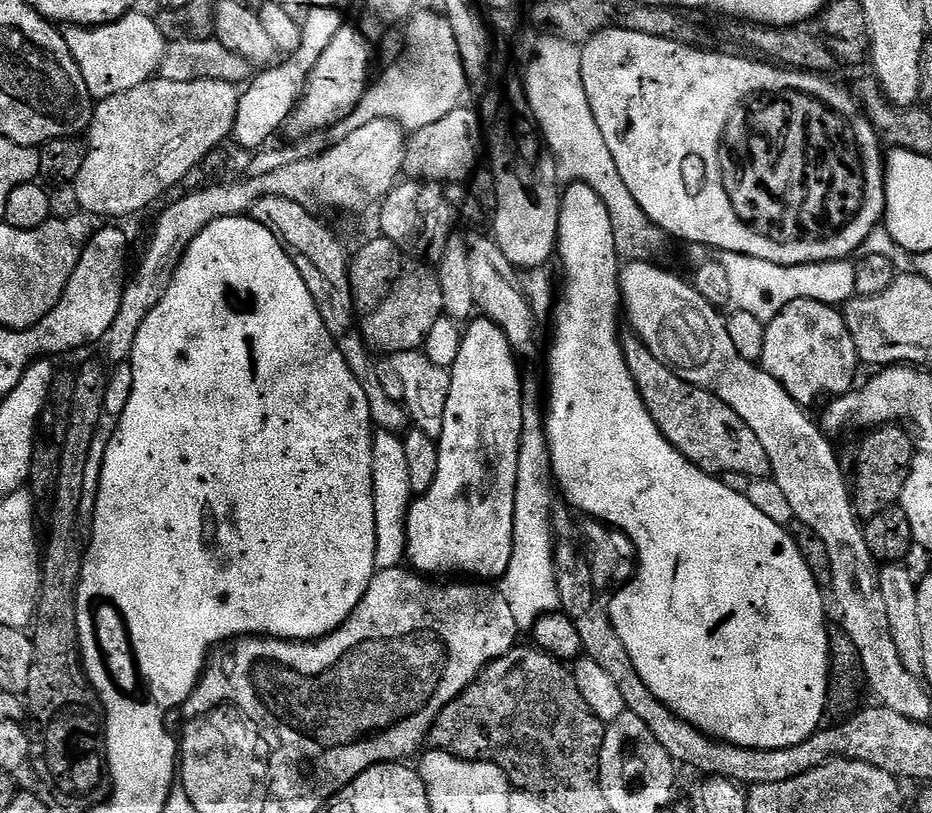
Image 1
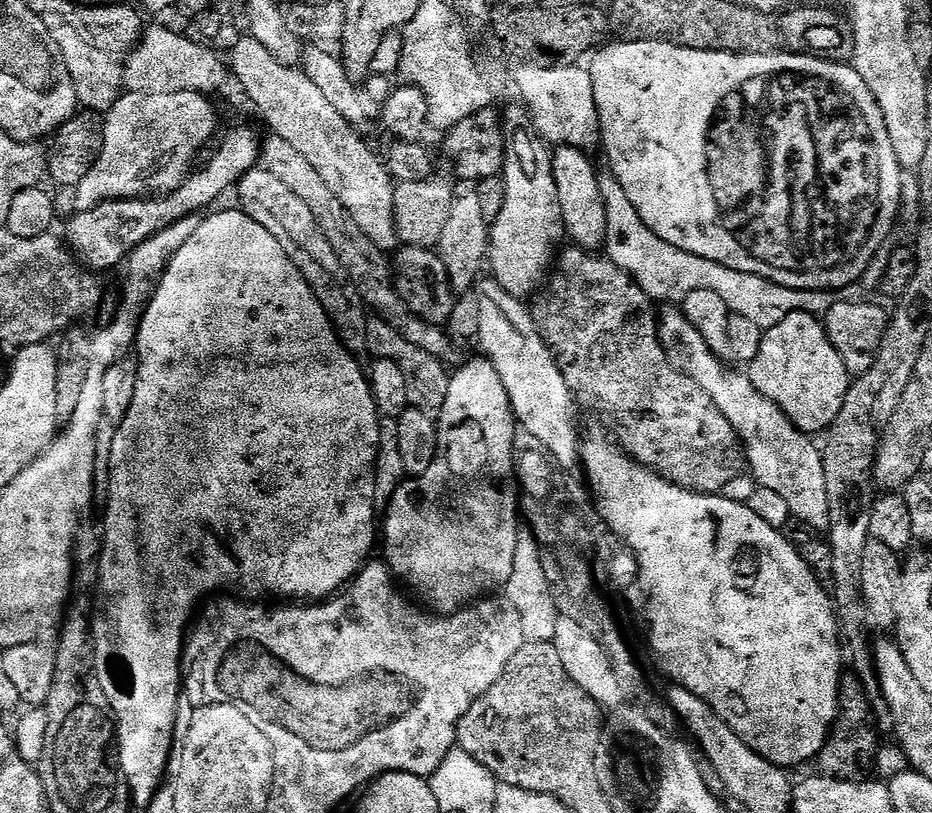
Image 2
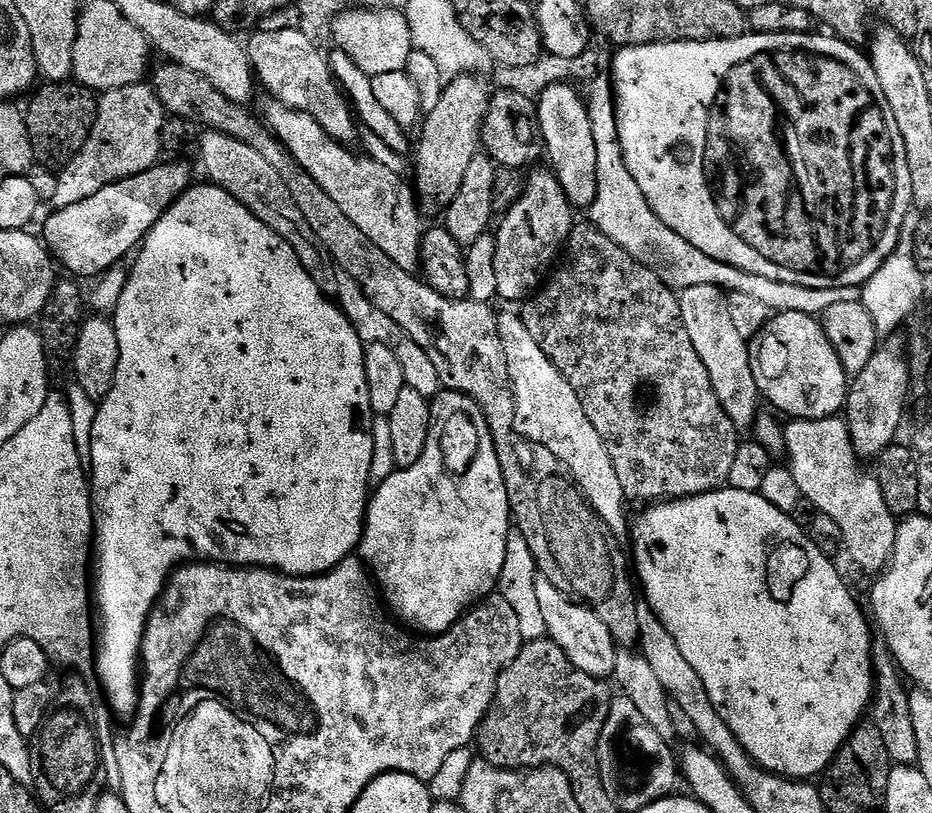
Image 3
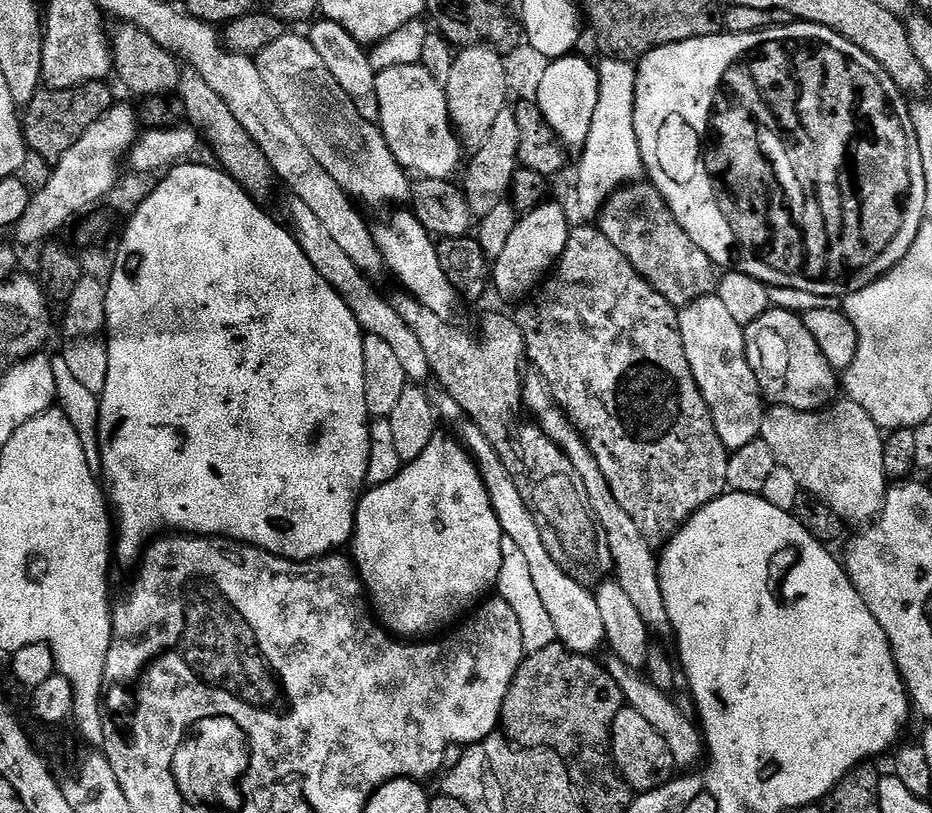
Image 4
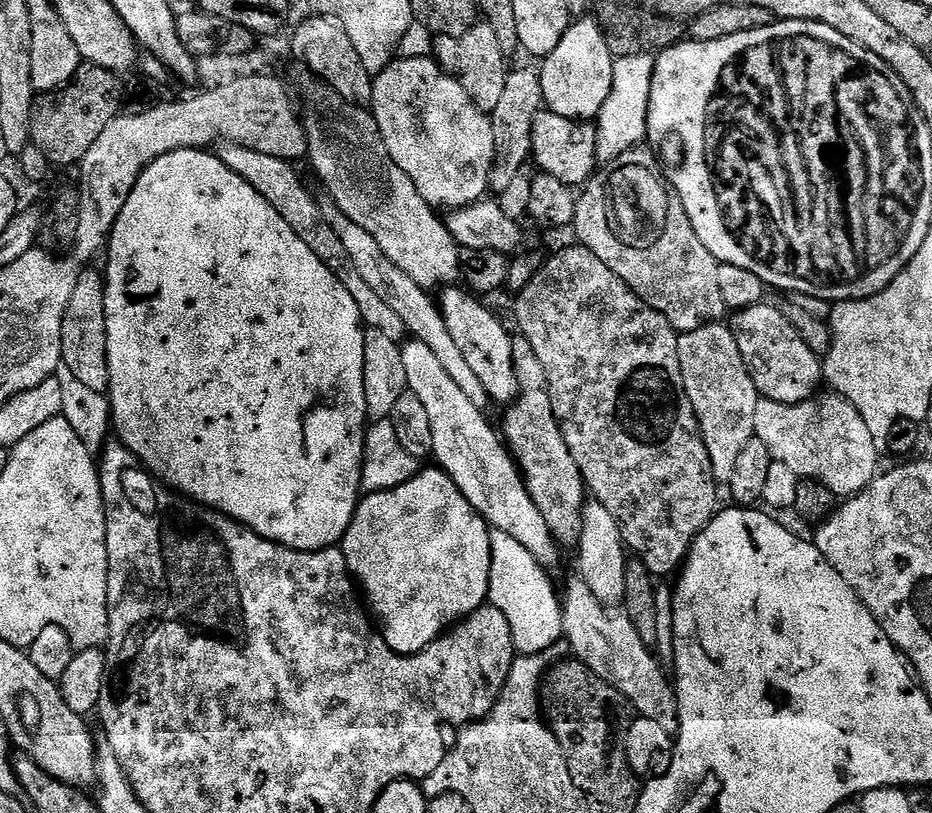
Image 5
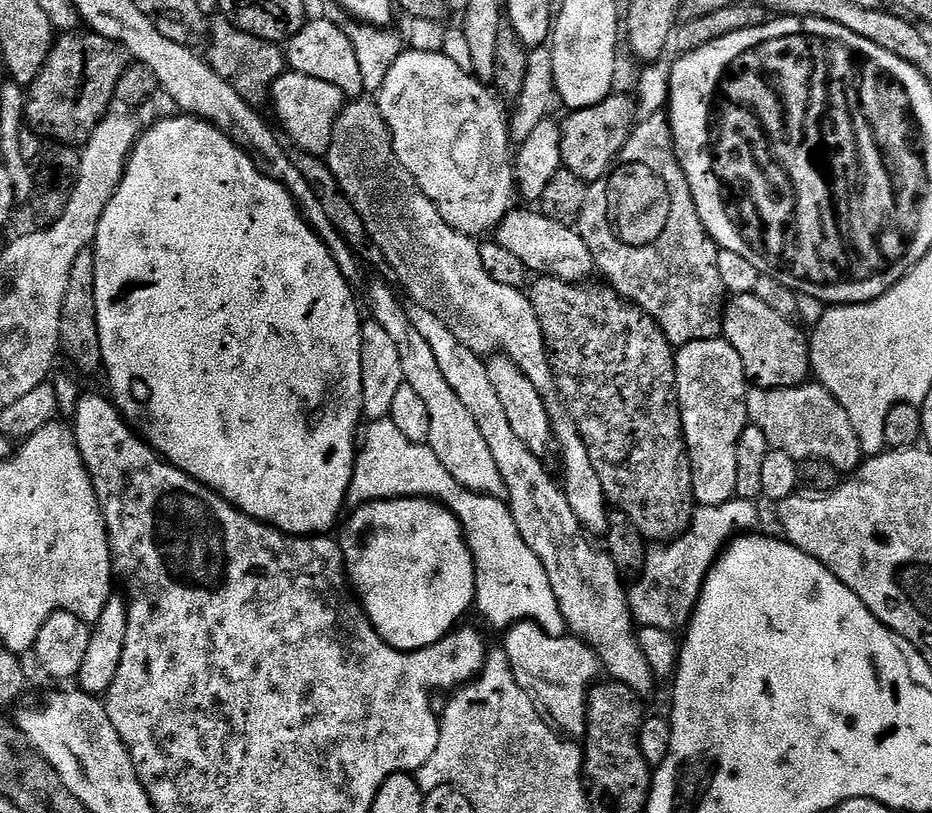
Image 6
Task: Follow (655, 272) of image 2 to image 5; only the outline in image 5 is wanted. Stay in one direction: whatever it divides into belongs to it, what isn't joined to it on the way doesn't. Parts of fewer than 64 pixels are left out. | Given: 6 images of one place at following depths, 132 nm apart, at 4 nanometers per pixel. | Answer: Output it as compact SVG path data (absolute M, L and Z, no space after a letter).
M652 54L615 59L609 98L603 103L596 119L598 154L596 159L605 164L631 151L647 137L650 86L653 82L655 57Z

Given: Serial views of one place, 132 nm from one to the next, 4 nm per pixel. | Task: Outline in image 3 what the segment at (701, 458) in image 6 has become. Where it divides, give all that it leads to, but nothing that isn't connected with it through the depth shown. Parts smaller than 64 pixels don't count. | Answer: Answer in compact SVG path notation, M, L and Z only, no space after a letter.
M704 285L690 286L679 297L680 321L686 326L686 334L690 334L690 342L694 342L694 350L698 350L698 358L702 358L702 366L706 366L706 374L710 374L710 386L714 386L722 410L726 410L737 429L751 429L758 415L756 403L761 403L762 397L750 366L749 341L738 334L730 319L727 295L721 289Z

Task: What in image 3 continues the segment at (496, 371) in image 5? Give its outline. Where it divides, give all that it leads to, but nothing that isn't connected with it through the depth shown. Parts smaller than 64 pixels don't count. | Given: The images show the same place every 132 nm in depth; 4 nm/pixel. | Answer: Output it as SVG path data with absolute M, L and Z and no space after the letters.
M279 102L270 104L266 123L290 155L300 163L301 170L310 174L310 178L314 178L314 182L318 182L318 186L322 186L322 190L338 202L342 214L346 214L346 218L350 218L350 222L354 222L354 226L358 226L358 230L362 230L362 234L366 234L366 238L370 238L370 242L374 242L386 258L398 262L402 270L415 273L421 267L422 227L420 214L416 210L418 200L409 181L395 176L386 170L386 166L374 162L367 155L355 156L351 147L330 138L330 134L326 134L326 130L322 130L310 114L295 112Z

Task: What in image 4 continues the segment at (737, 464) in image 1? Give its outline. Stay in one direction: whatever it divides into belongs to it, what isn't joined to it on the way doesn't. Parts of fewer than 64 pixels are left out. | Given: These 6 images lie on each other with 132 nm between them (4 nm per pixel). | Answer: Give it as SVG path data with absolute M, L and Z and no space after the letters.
M582 226L573 227L568 233L566 250L562 250L554 271L539 285L538 291L527 302L521 303L520 308L514 313L516 325L522 330L524 350L529 361L536 363L535 371L544 377L544 381L552 388L552 397L562 409L565 416L572 423L582 439L588 444L610 486L610 494L622 506L638 526L638 530L649 541L667 542L679 532L681 526L693 516L702 506L714 502L726 492L726 466L730 455L729 449L724 447L722 438L718 438L718 430L714 430L714 422L698 386L694 382L694 374L690 370L690 362L686 362L686 350L682 346L682 334L680 333L680 317L678 309L673 304L666 302L654 286L647 284L625 260L622 250L610 242L600 233L599 227Z

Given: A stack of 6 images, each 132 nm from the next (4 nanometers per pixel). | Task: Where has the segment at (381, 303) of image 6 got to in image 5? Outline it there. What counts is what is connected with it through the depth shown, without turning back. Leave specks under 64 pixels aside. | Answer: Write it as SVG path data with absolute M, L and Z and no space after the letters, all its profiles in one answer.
M405 339L400 353L402 367L406 369L408 391L418 394L426 414L430 414L430 427L434 430L432 456L435 463L443 468L446 475L462 490L470 506L474 506L474 510L495 531L518 538L518 542L522 542L522 546L534 554L545 570L558 567L561 547L550 534L546 518L542 518L538 506L534 506L534 498L530 498L528 486L501 433L497 429L495 432L481 408L466 398L466 394L454 383L454 378L450 378L442 361L431 352L426 342Z

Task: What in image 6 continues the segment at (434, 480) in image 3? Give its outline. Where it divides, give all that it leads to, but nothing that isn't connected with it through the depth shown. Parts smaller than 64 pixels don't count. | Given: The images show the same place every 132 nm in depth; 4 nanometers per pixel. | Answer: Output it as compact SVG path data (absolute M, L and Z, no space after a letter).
M409 497L403 500L375 500L351 513L344 537L339 537L344 552L344 567L374 630L392 648L417 652L437 644L461 623L476 602L476 567L472 551L464 541L464 527L449 508L435 500Z

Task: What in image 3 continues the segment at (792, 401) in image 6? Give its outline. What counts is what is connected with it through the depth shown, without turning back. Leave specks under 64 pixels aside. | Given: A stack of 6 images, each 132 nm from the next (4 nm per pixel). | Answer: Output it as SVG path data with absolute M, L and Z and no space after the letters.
M835 415L821 420L792 420L789 425L784 428L784 452L786 457L788 456L786 467L794 474L794 482L798 482L801 497L811 507L838 522L838 530L842 530L844 539L843 551L852 555L853 562L862 571L872 572L871 574L883 573L888 567L888 561L892 559L898 520L893 516L890 506L886 506L886 498L882 498L882 486L875 475L871 471L864 472L860 465L863 463L852 445L847 419Z

